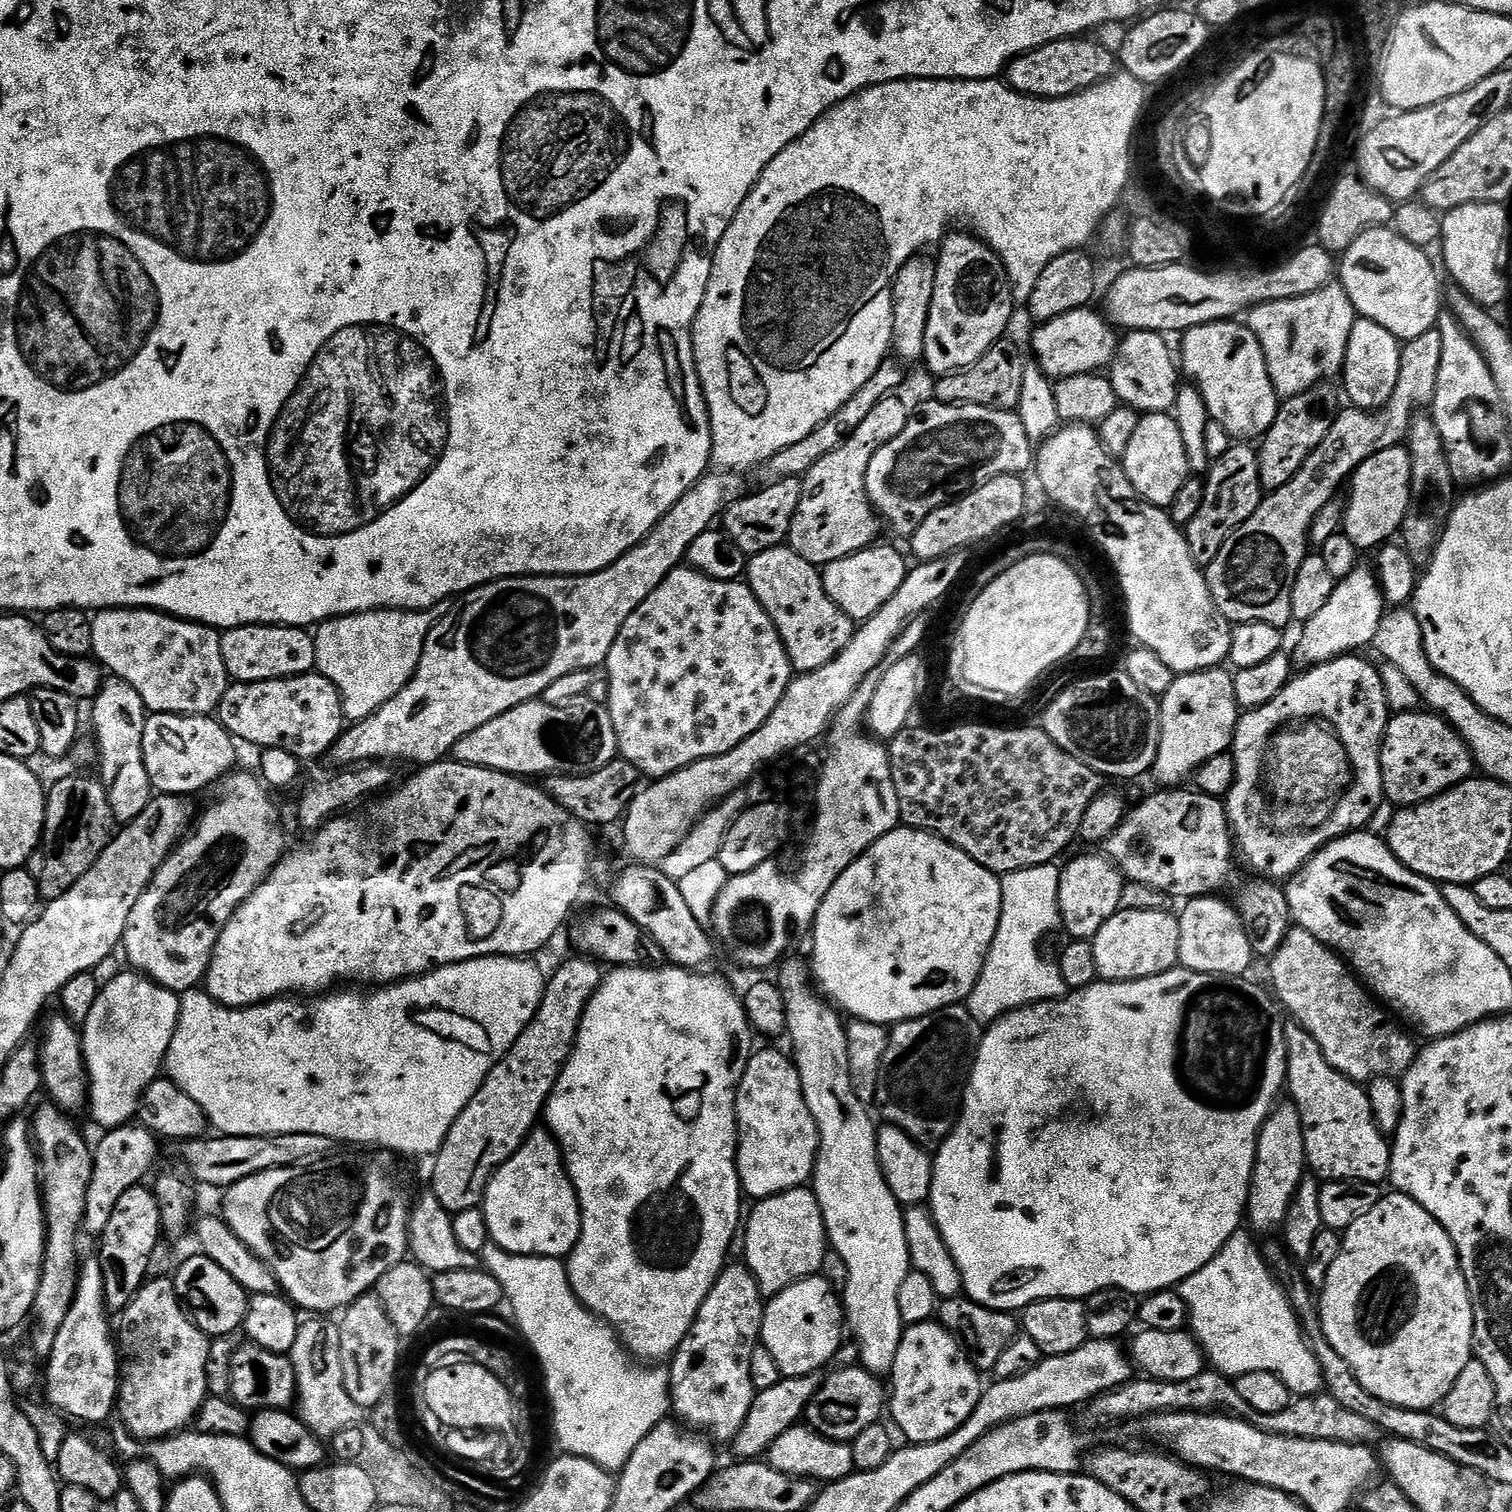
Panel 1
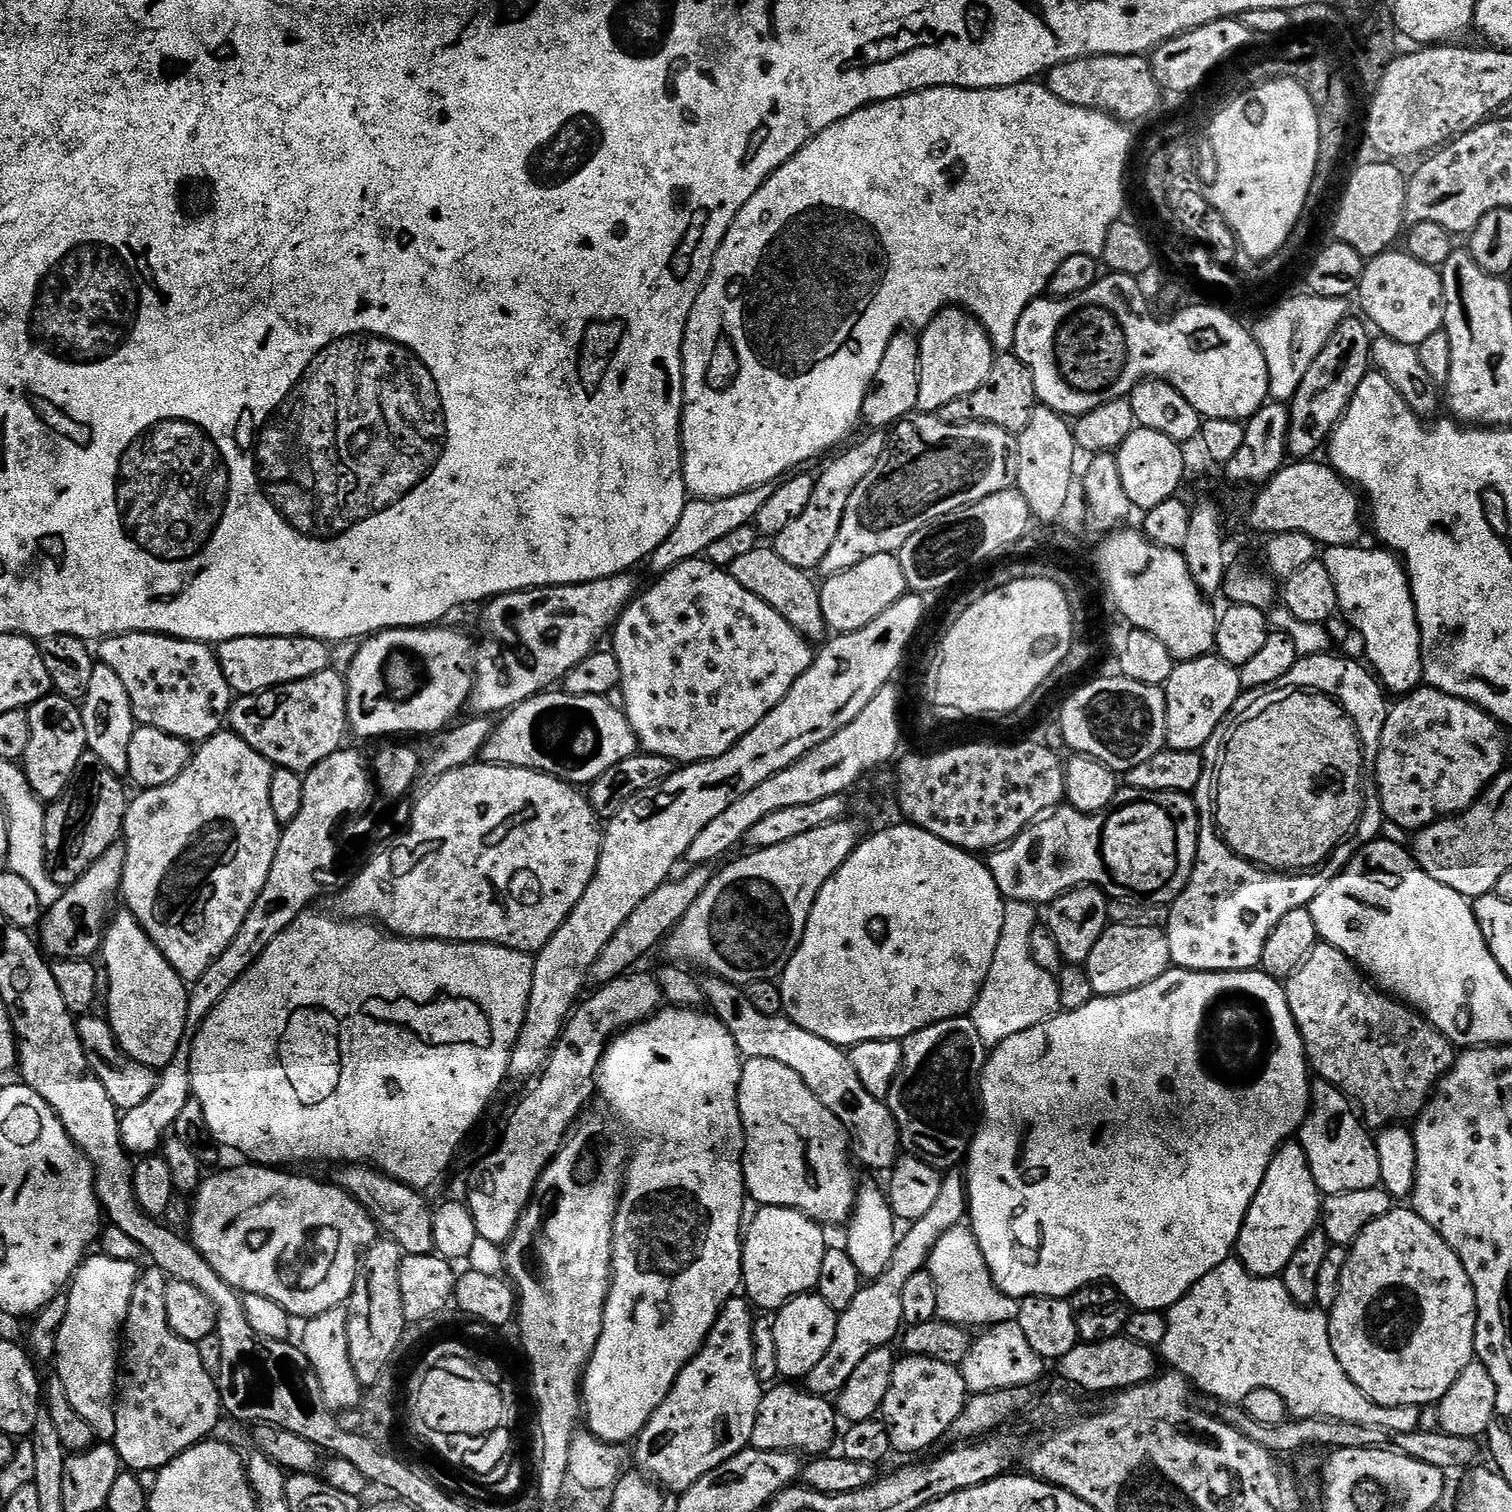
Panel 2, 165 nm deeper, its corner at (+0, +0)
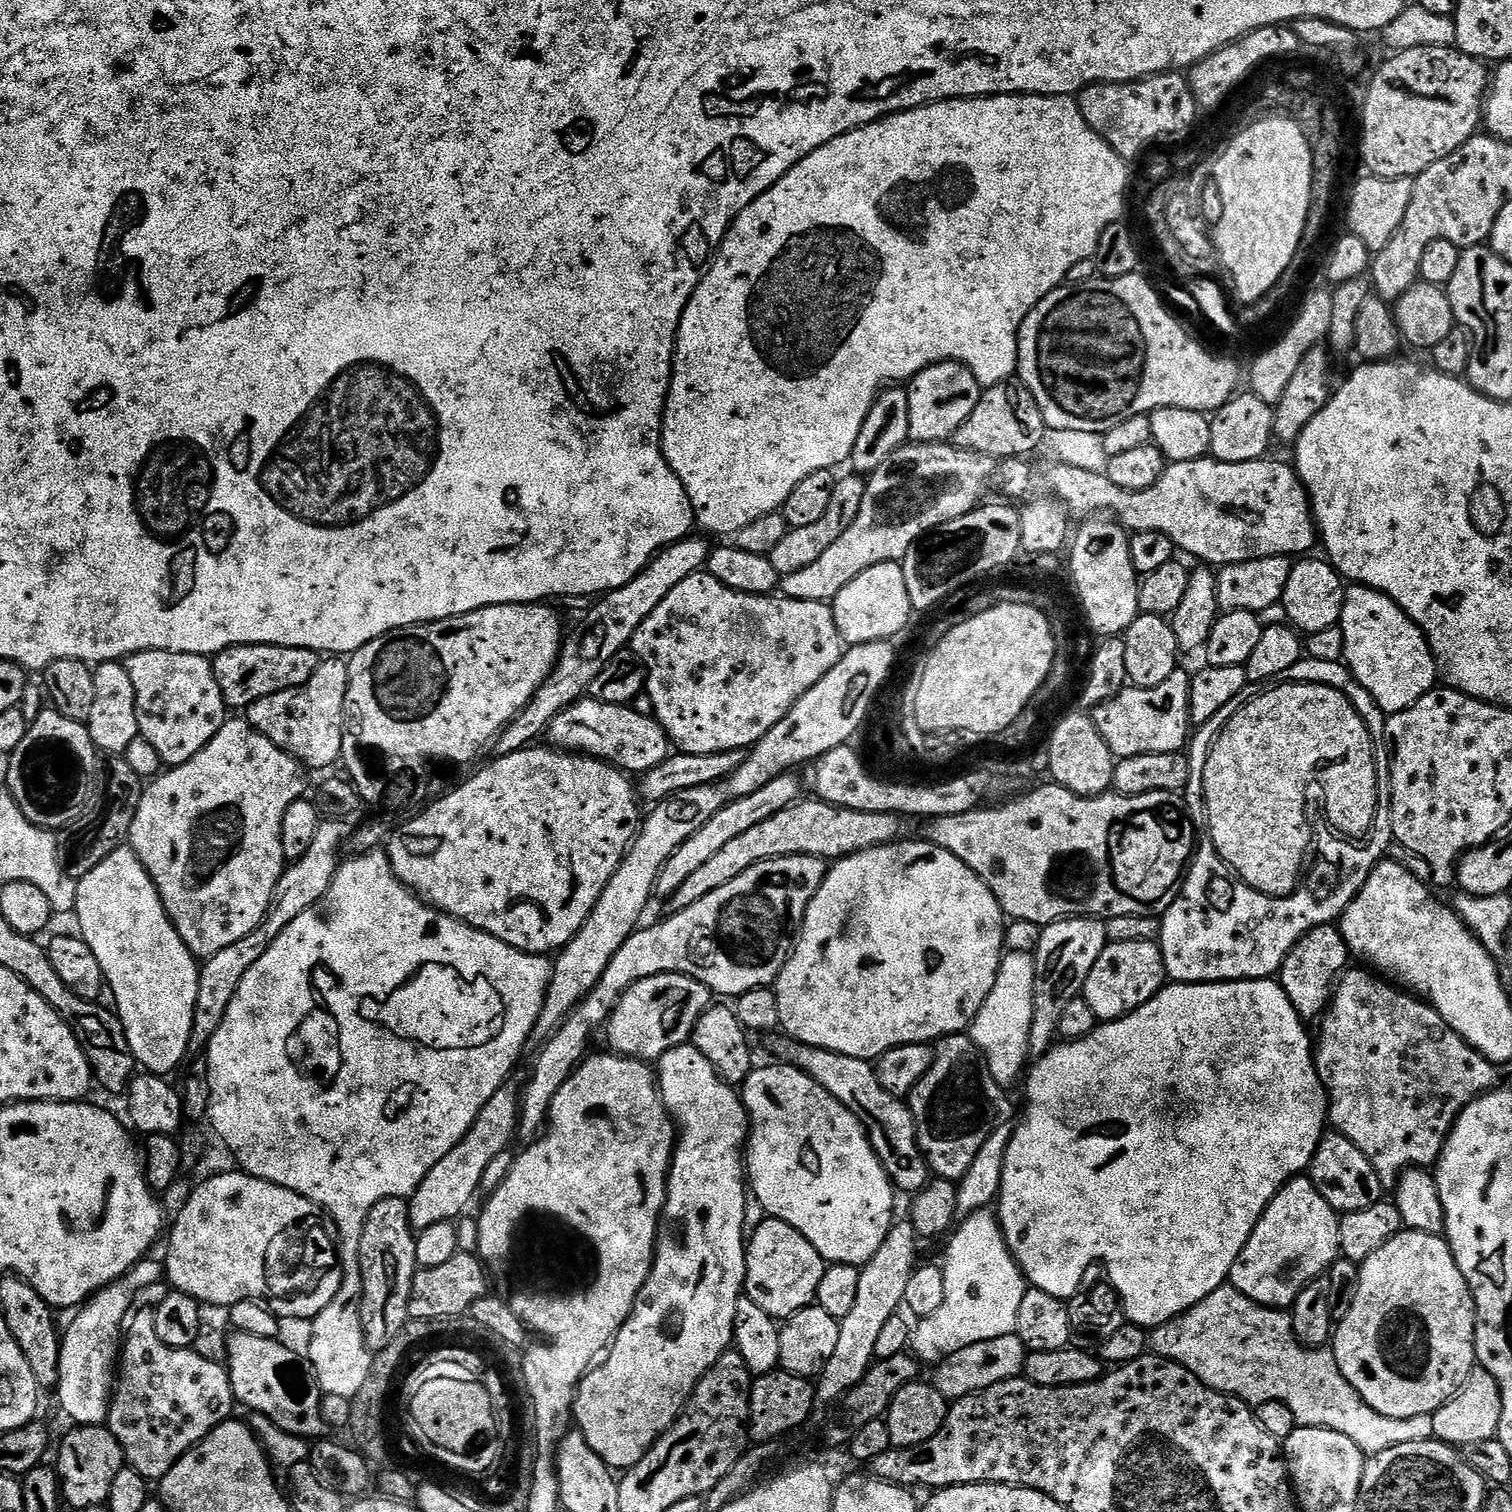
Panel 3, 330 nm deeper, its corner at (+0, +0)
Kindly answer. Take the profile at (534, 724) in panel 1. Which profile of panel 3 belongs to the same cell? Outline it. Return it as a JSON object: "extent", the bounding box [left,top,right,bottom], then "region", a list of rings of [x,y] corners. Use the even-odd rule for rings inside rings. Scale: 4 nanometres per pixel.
{"extent":[546,698,673,774],"region":[[[585,698],[571,704],[558,718],[550,722],[546,740],[561,752],[574,752],[604,760],[629,774],[643,774],[654,770],[673,751],[666,730],[655,716],[643,717],[632,707],[623,704],[604,704],[601,700]]]}

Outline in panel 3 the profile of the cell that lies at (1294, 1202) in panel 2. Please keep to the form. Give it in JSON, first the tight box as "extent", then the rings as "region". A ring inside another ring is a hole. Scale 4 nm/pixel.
{"extent":[1228,1175,1340,1309],"region":[[[1307,1175],[1287,1180],[1266,1206],[1262,1218],[1254,1226],[1242,1254],[1234,1262],[1228,1280],[1246,1298],[1267,1308],[1291,1309],[1296,1295],[1310,1281],[1323,1277],[1340,1256],[1338,1226],[1340,1216],[1318,1194]]]}

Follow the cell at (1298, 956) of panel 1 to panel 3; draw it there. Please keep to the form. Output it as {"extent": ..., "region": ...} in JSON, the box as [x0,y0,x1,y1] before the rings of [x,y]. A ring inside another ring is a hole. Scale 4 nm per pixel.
{"extent":[1314,968,1498,1186],"region":[[[1354,968],[1345,971],[1339,977],[1330,997],[1330,1003],[1319,1021],[1319,1024],[1321,1023],[1320,1040],[1318,1036],[1314,1044],[1316,1072],[1324,1084],[1324,1089],[1328,1092],[1328,1118],[1331,1127],[1335,1131],[1341,1132],[1346,1138],[1350,1138],[1350,1142],[1354,1142],[1354,1146],[1358,1146],[1358,1150],[1362,1150],[1362,1154],[1366,1154],[1366,1158],[1370,1162],[1370,1166],[1374,1166],[1374,1174],[1378,1174],[1381,1184],[1392,1186],[1395,1185],[1396,1181],[1400,1179],[1400,1175],[1407,1168],[1428,1170],[1435,1165],[1436,1161],[1440,1159],[1440,1151],[1444,1149],[1444,1143],[1448,1141],[1448,1134],[1451,1132],[1453,1124],[1456,1123],[1456,1119],[1460,1116],[1461,1110],[1470,1101],[1475,1100],[1484,1092],[1489,1092],[1491,1088],[1496,1086],[1498,1068],[1497,1065],[1491,1064],[1478,1050],[1470,1047],[1461,1036],[1454,1034],[1454,1030],[1450,1030],[1450,1026],[1446,1026],[1446,1022],[1434,1011],[1431,1004],[1401,990],[1399,987],[1393,986],[1391,983],[1385,982],[1379,975],[1373,974],[1371,971],[1368,971],[1368,973],[1363,972],[1360,968]]]}

